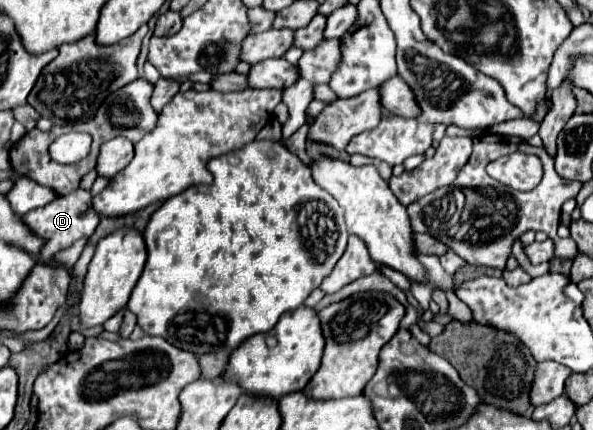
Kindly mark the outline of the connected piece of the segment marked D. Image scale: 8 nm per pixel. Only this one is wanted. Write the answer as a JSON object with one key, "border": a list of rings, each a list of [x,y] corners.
{"border":[[[80,188],[70,192],[70,194],[66,194],[66,196],[54,198],[50,204],[46,204],[42,208],[36,208],[36,210],[24,214],[22,220],[24,220],[24,224],[30,228],[30,232],[34,236],[40,236],[44,240],[44,244],[40,248],[40,256],[38,256],[44,262],[48,262],[56,252],[70,248],[76,240],[90,238],[92,232],[96,230],[98,222],[100,222],[96,212],[92,212],[92,196],[90,196],[90,192],[80,190]]]}

